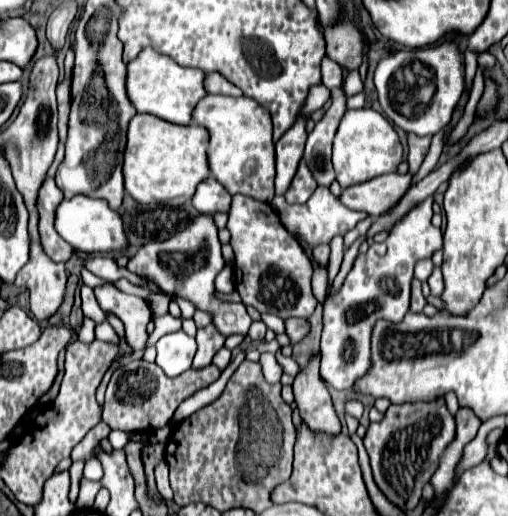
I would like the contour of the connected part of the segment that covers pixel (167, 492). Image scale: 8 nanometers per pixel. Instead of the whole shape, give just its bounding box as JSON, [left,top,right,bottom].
[155,462,173,500]

